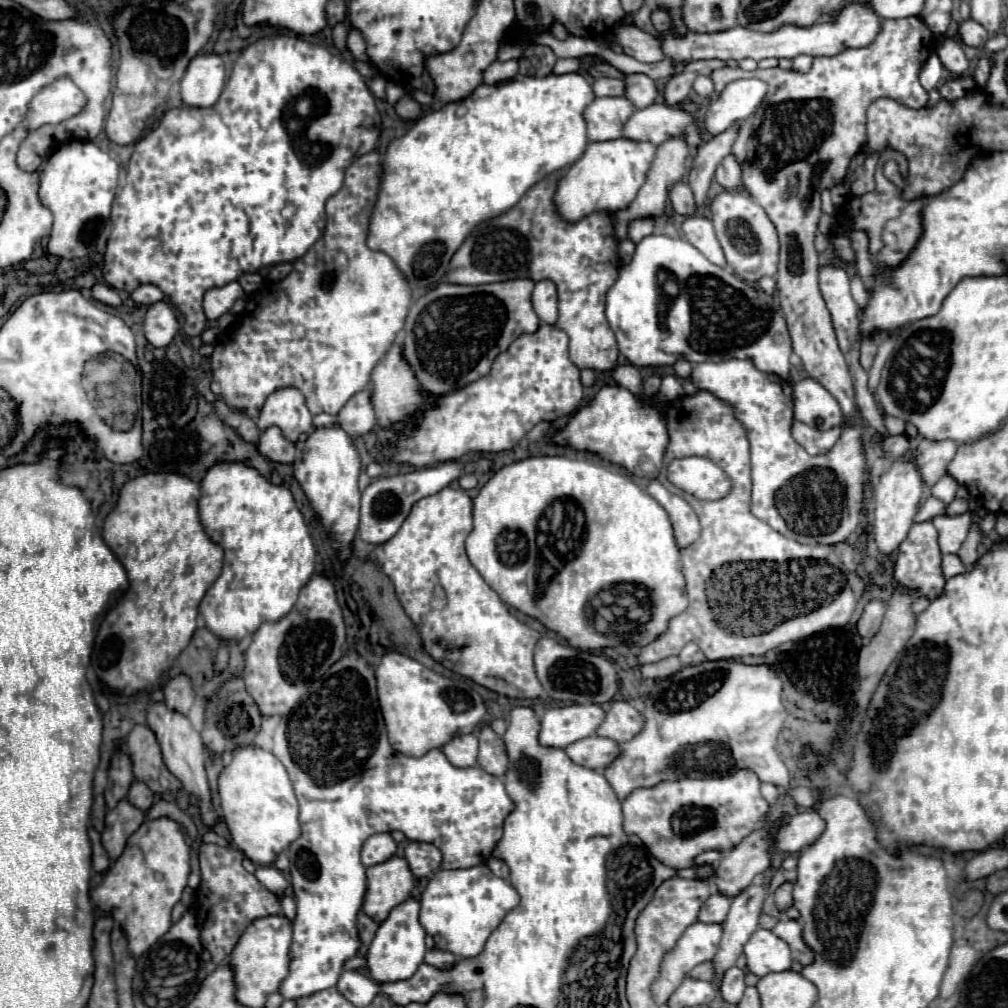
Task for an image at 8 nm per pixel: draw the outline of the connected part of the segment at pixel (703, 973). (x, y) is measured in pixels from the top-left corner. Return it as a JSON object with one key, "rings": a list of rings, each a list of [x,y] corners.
{"rings":[[[709,962],[699,964],[697,968],[693,968],[691,974],[689,974],[689,978],[693,978],[693,980],[707,980],[709,982],[713,978],[713,970],[709,968]]]}

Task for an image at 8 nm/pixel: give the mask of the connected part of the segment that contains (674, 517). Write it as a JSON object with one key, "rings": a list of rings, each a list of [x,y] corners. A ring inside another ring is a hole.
{"rings":[[[653,480],[647,486],[647,494],[653,496],[669,514],[669,520],[673,524],[673,534],[675,534],[679,548],[687,548],[689,544],[693,544],[699,538],[699,534],[701,534],[699,520],[697,520],[693,508],[681,496],[675,496],[669,490],[665,490],[659,480]]]}

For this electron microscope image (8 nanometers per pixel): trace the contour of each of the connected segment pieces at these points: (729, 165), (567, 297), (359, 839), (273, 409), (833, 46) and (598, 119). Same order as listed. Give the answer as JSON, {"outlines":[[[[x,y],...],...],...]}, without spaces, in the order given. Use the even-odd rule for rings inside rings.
{"outlines":[[[[729,154],[727,158],[721,160],[721,164],[717,166],[715,170],[715,180],[727,188],[727,190],[733,190],[733,188],[739,188],[741,186],[741,164],[737,164],[737,160],[733,160],[733,156]]],[[[557,174],[535,184],[525,198],[509,212],[479,224],[449,262],[447,280],[451,284],[489,284],[529,276],[531,280],[551,280],[559,292],[557,328],[569,336],[569,358],[577,368],[611,370],[617,364],[619,348],[605,320],[605,292],[619,272],[617,240],[609,212],[595,212],[569,224],[559,218],[553,206]]],[[[349,650],[329,668],[317,692],[301,698],[301,702],[279,720],[271,752],[287,768],[299,802],[301,836],[285,848],[291,862],[289,874],[297,900],[297,916],[293,920],[289,976],[279,986],[279,994],[285,1000],[297,1000],[333,988],[343,970],[343,962],[353,958],[361,946],[355,920],[363,904],[367,878],[365,866],[357,862],[357,852],[371,834],[401,830],[413,842],[435,844],[443,854],[441,868],[471,868],[491,858],[503,834],[503,820],[513,810],[513,800],[509,800],[501,778],[487,774],[479,766],[457,768],[437,748],[421,758],[395,752],[387,742],[387,730],[381,726],[375,672],[355,650]]],[[[285,388],[267,398],[257,418],[257,428],[263,432],[271,426],[277,426],[289,442],[297,442],[299,434],[313,430],[311,420],[313,416],[305,408],[305,398],[301,392],[295,388]]],[[[849,4],[843,8],[835,22],[831,24],[813,24],[813,28],[799,28],[799,26],[781,26],[777,32],[771,34],[761,34],[761,32],[749,32],[747,28],[735,26],[729,30],[721,32],[693,32],[687,30],[685,34],[679,34],[675,28],[675,22],[671,14],[665,8],[657,8],[651,14],[653,28],[659,32],[661,40],[661,50],[665,58],[679,62],[679,64],[689,64],[697,60],[743,60],[743,58],[753,58],[753,60],[763,60],[763,58],[795,58],[799,54],[809,54],[809,56],[835,56],[837,52],[845,48],[863,48],[873,42],[873,38],[879,32],[879,22],[881,18],[867,6],[867,4]]],[[[595,98],[583,112],[587,136],[591,142],[621,138],[623,124],[633,114],[629,100],[621,98]]]]}

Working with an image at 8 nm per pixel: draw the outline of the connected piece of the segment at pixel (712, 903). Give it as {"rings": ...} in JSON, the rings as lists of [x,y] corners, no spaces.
{"rings":[[[715,892],[699,910],[697,920],[703,924],[721,924],[725,920],[725,916],[729,914],[731,908],[731,900],[727,896],[721,896],[719,892]]]}

